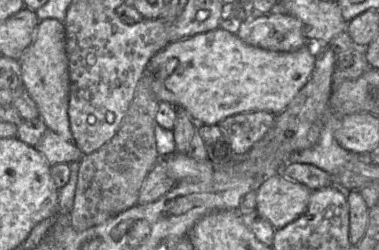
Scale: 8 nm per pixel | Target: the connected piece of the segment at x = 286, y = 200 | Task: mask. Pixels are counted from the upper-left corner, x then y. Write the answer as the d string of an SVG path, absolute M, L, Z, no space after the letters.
M277 173L256 190L256 211L278 230L304 214L313 191Z

